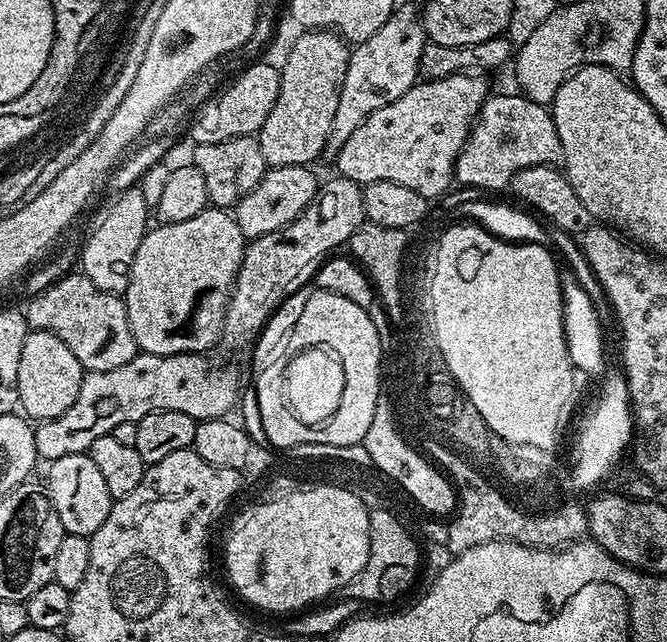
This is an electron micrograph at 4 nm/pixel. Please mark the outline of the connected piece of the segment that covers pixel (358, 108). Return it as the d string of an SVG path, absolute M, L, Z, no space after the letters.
M404 4L395 9L390 19L370 38L366 38L361 44L351 49L348 57L348 69L346 78L342 82L342 90L338 98L338 110L334 110L334 122L330 126L327 151L335 154L341 146L382 106L402 98L406 90L417 83L420 71L418 62L422 56L422 50L426 43L424 25L418 15L418 8L412 4Z

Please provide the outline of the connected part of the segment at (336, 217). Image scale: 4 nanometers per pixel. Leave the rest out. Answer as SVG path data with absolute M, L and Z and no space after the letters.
M336 174L333 180L323 181L317 191L315 201L294 222L290 222L280 232L271 232L251 241L245 247L244 257L240 263L240 272L232 284L232 294L228 298L228 309L224 315L223 343L233 344L236 348L244 348L253 343L263 332L265 324L273 312L285 303L304 283L311 281L320 265L337 250L343 249L348 239L358 230L358 226L365 223L364 189L355 184L350 178Z

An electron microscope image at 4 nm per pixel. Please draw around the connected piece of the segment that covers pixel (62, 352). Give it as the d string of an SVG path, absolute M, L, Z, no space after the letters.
M29 331L26 342L22 342L22 358L18 358L19 407L23 415L29 421L39 422L66 414L74 406L74 398L78 398L85 375L85 368L70 354L70 346L62 338L52 332Z

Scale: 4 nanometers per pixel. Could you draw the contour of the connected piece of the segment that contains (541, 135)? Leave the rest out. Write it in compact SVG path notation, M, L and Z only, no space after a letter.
M523 94L516 96L489 95L480 107L480 114L476 117L472 134L468 137L460 156L456 159L455 183L465 184L468 188L489 188L496 192L499 188L507 189L512 182L512 176L526 166L538 164L559 165L563 158L562 142L559 141L558 130L555 129L554 118L545 105L529 100Z

